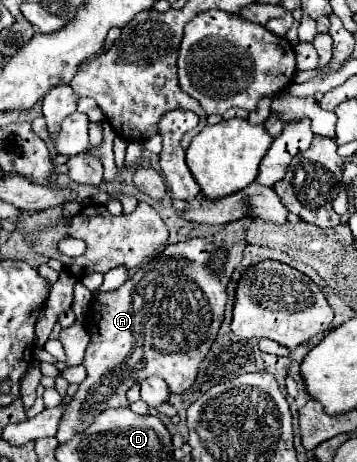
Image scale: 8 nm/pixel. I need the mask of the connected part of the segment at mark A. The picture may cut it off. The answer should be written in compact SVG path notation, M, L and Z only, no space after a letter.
M250 219L232 221L212 239L198 237L166 245L160 255L136 269L120 289L96 297L88 315L90 343L84 357L88 375L62 415L56 433L58 443L82 433L98 413L110 407L128 407L126 391L152 375L162 377L176 395L194 385L198 365L224 321L226 291L232 273L242 261L244 229L248 223Z

